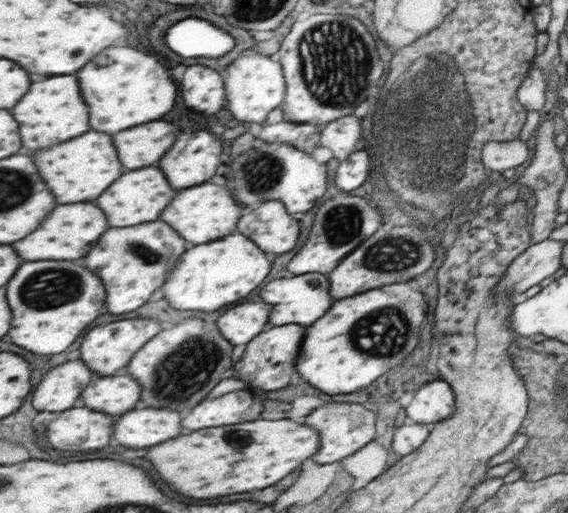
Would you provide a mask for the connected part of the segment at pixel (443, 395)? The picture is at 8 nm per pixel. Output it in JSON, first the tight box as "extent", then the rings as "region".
{"extent":[405,379,456,424],"region":[[[425,379],[419,383],[419,389],[405,408],[408,422],[435,424],[449,418],[456,407],[456,397],[452,386],[446,381]]]}

